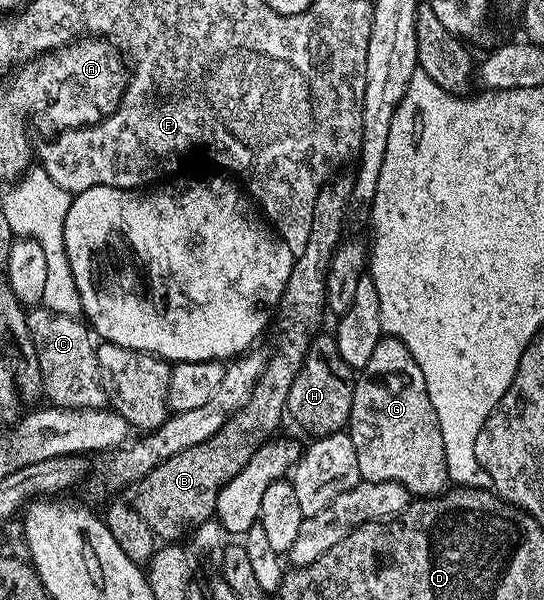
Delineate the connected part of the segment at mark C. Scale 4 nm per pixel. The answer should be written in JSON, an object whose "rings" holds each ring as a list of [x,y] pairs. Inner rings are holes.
{"rings":[[[41,305],[27,310],[26,320],[36,345],[45,398],[56,407],[105,408],[108,400],[98,377],[98,348],[89,326],[81,318],[52,313]]]}

